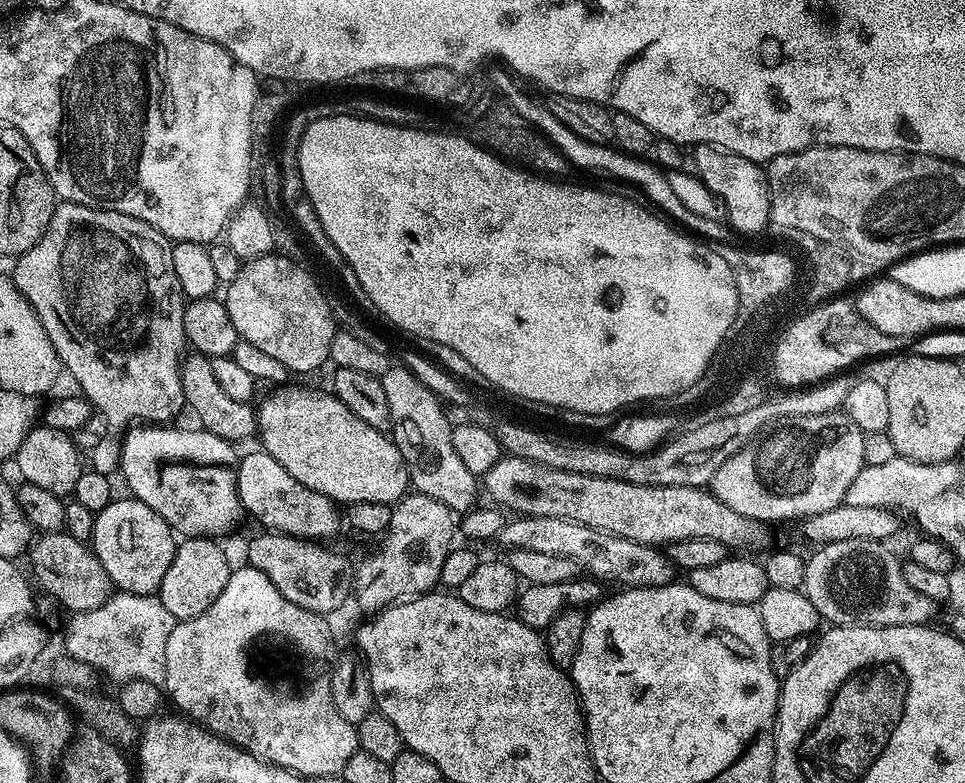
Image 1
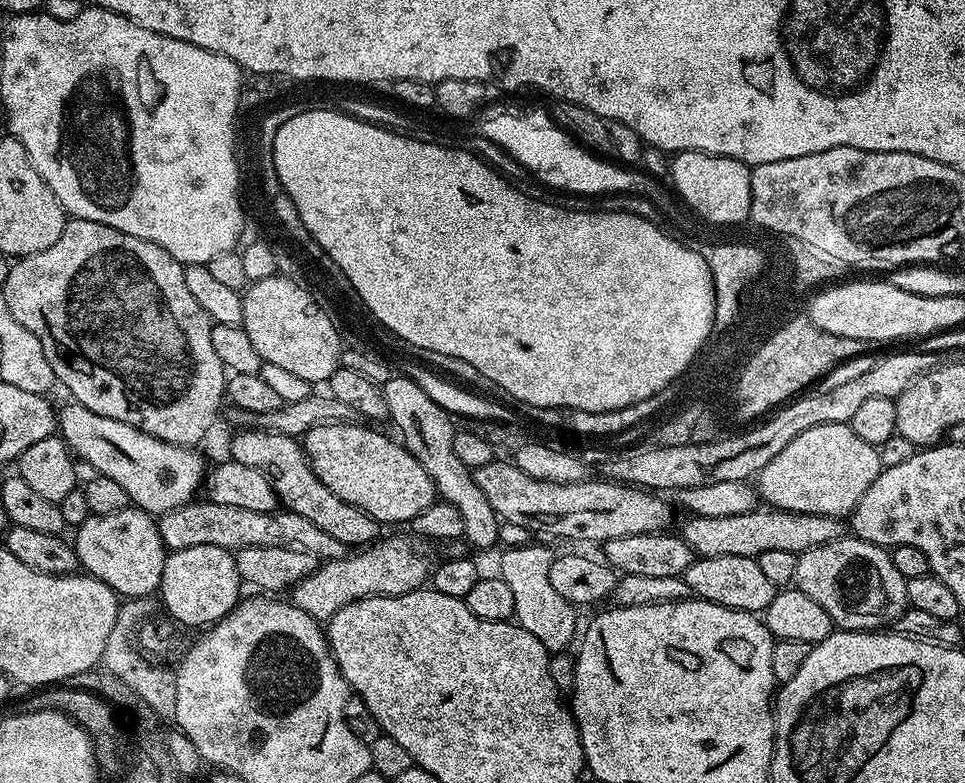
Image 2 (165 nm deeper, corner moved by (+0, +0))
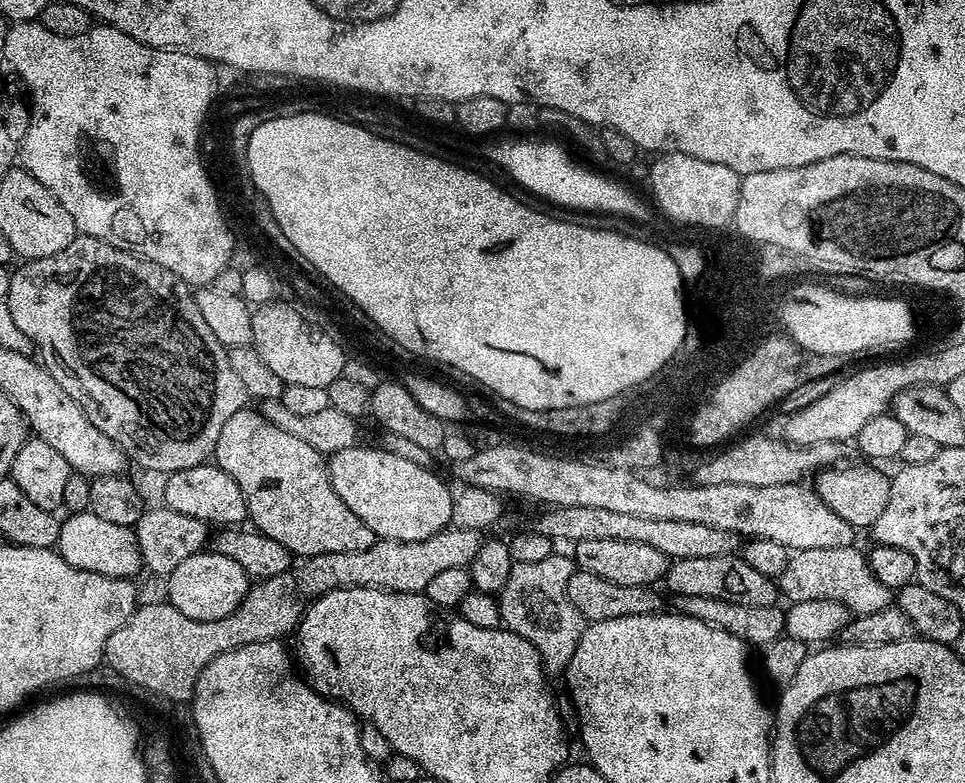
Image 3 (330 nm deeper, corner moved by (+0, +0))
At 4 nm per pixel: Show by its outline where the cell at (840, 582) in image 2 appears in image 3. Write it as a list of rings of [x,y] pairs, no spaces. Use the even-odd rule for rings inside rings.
[[[853,546],[850,548],[835,548],[834,550],[802,550],[801,552],[793,551],[791,555],[789,555],[788,561],[786,562],[786,570],[780,575],[780,579],[778,581],[779,591],[783,593],[783,595],[785,592],[785,594],[789,596],[787,599],[792,602],[798,600],[833,600],[842,606],[846,606],[849,610],[849,613],[858,616],[861,616],[862,614],[874,614],[874,610],[882,610],[883,608],[889,607],[894,600],[893,589],[882,586],[882,582],[874,574],[874,570],[870,570],[867,555],[865,555],[863,551],[860,553],[858,548],[859,547]]]

